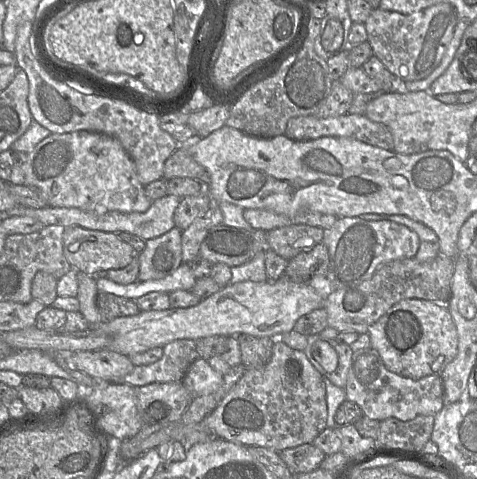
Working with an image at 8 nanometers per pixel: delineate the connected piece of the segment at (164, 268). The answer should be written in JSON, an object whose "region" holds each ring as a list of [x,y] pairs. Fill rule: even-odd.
{"region":[[[174,227],[160,237],[146,240],[139,258],[138,281],[159,280],[175,272],[182,264],[182,230]]]}

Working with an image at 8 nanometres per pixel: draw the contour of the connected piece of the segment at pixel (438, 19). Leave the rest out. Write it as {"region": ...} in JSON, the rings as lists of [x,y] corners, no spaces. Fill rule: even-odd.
{"region":[[[443,2],[409,15],[376,8],[364,24],[374,56],[400,81],[407,82],[423,80],[438,67],[453,38],[457,21],[455,8]]]}

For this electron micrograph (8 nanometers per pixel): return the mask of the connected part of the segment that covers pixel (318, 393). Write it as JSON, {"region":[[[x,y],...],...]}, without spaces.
{"region":[[[281,338],[274,339],[273,354],[262,368],[247,369],[220,404],[203,423],[218,438],[245,447],[258,446],[281,452],[313,443],[327,428],[328,407],[323,376],[314,368],[304,351],[290,348]]]}

